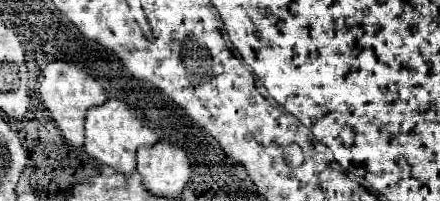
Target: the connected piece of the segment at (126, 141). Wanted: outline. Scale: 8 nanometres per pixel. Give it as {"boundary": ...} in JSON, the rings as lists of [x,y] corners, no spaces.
{"boundary":[[[109,98],[105,104],[89,108],[85,118],[85,152],[111,166],[113,170],[121,172],[123,176],[131,176],[135,172],[135,152],[141,146],[153,146],[157,142],[157,134],[151,132],[147,126],[141,124],[141,120],[131,112],[131,108],[117,100]]]}

